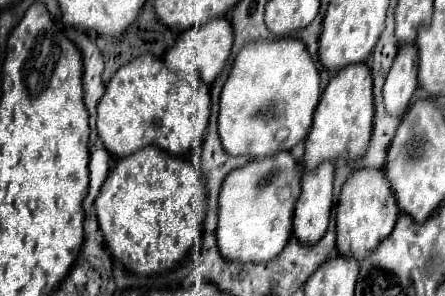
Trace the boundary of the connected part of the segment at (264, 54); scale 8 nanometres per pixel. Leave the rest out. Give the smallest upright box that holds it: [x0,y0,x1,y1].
[219,38,321,158]

